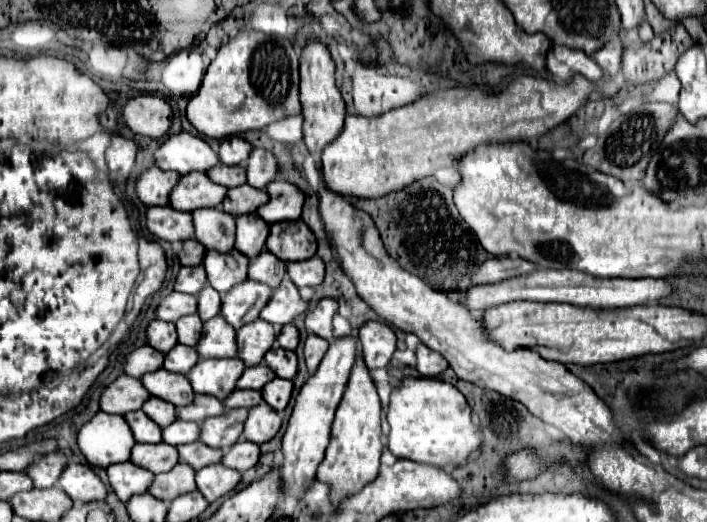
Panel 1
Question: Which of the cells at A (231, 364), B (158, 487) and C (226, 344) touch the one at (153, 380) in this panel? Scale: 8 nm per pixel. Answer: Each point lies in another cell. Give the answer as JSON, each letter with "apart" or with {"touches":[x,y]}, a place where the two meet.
{"A":{"touches":[189,384]},"B":"apart","C":"apart"}

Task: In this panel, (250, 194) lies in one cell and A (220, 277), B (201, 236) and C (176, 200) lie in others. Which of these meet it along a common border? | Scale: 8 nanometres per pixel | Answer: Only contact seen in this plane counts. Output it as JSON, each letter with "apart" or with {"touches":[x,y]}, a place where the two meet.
{"A":"apart","B":{"touches":[226,212]},"C":{"touches":[223,199]}}

